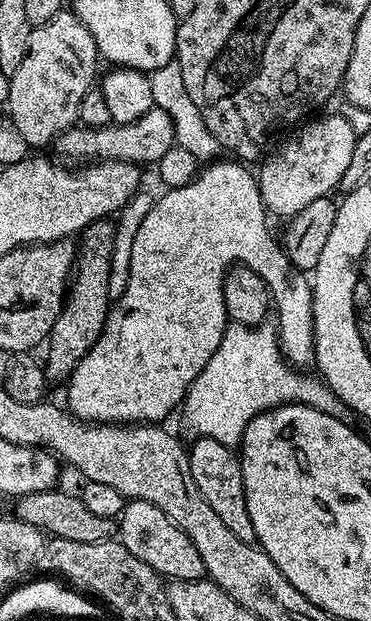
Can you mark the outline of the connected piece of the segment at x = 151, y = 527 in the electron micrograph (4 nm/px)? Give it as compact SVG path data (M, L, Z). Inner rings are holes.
M133 499L124 506L117 520L117 538L125 545L125 549L129 549L129 553L133 553L133 557L137 557L137 561L145 561L145 565L162 575L164 580L180 579L188 583L204 578L203 562L201 553L197 553L197 545L193 545L187 534L172 519L165 517L157 505L149 505L149 501Z

